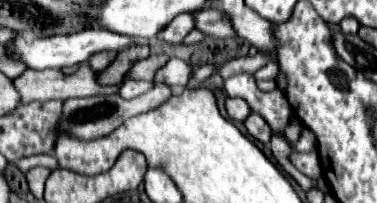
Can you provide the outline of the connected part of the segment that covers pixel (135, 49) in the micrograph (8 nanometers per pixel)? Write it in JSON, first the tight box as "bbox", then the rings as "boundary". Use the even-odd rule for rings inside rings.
{"bbox":[96,45,150,85],"boundary":[[[132,45],[132,47],[126,47],[126,49],[122,49],[116,55],[116,59],[104,71],[98,71],[96,73],[96,81],[100,85],[118,85],[118,83],[122,83],[122,79],[130,71],[130,67],[136,61],[146,59],[148,55],[150,55],[150,47],[148,45]]]}

